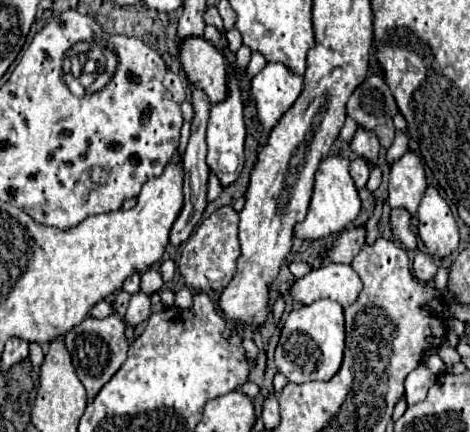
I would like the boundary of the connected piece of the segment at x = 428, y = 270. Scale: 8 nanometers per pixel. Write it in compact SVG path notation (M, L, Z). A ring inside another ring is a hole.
M418 251L416 257L414 257L414 263L412 263L412 273L418 281L424 281L424 283L430 283L436 275L436 263L434 259L428 255L428 253L422 253Z

